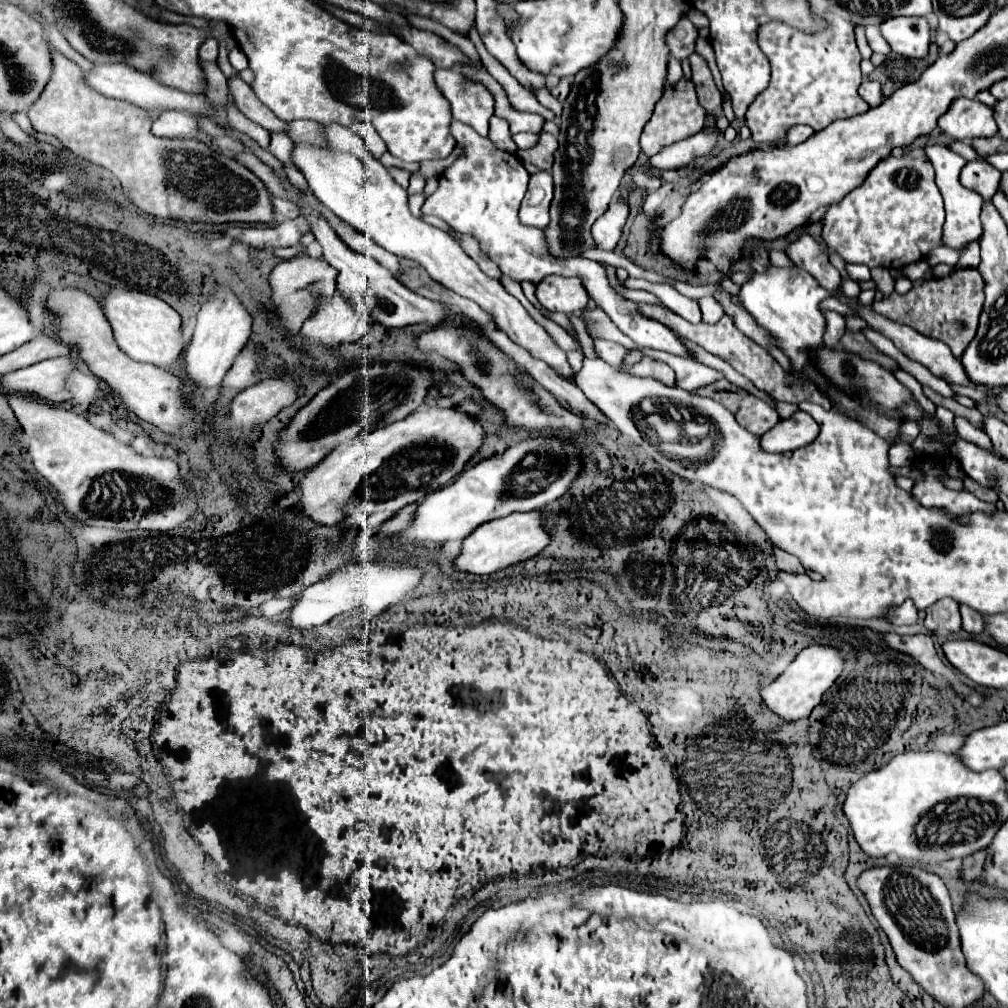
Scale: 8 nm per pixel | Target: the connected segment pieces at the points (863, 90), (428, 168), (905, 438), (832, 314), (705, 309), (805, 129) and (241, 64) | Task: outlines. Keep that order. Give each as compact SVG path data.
M864 78L864 82L862 82L862 86L860 86L860 96L868 102L868 106L870 108L874 108L874 106L878 106L880 102L882 102L882 90L880 90L880 84L878 82L872 82L872 80L868 80L868 78Z
M456 146L454 152L444 160L426 160L426 162L420 164L420 174L424 174L424 176L442 176L444 170L448 166L452 166L456 162L456 158L460 158L462 154L464 154L462 146Z
M903 422L899 428L899 439L905 443L911 444L916 437L919 435L920 431L917 422Z
M825 311L826 330L824 330L824 344L834 348L838 346L844 330L846 330L846 318L835 311Z
M706 296L706 298L698 298L698 306L700 306L700 312L702 312L702 320L712 324L712 322L718 322L720 316L724 316L724 310L720 304L716 304L714 298Z
M792 126L792 130L788 130L786 140L794 142L794 144L800 144L800 142L806 142L810 134L814 134L814 130L810 126Z
M234 46L234 48L230 50L228 60L230 60L230 64L232 64L238 72L240 72L240 70L244 70L244 68L248 68L248 58L246 58L246 54L244 54L238 46Z

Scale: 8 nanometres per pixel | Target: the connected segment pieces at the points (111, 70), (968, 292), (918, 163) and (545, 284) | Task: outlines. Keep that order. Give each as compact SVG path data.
M102 64L100 70L94 68L90 74L86 74L86 82L94 88L100 90L106 96L128 100L144 110L178 110L178 112L188 112L194 116L206 116L214 120L216 124L230 128L228 126L228 112L226 106L214 106L208 102L206 94L184 94L182 90L172 90L170 86L164 86L162 82L156 82L152 74L144 74L142 70L132 70L132 66L124 64Z
M958 268L946 278L928 278L916 282L908 294L892 292L888 298L874 300L872 310L876 310L876 314L892 322L912 326L916 332L928 338L944 342L956 358L962 358L964 350L968 348L968 342L972 342L978 328L978 316L984 304L982 288L984 288L982 276L976 270Z
M924 150L906 152L902 158L888 156L868 174L862 186L852 190L842 198L842 202L832 204L824 216L822 238L828 248L834 248L846 262L864 264L868 268L904 268L912 262L924 260L930 250L942 246L942 226L944 226L944 202L942 194L934 182L932 162L926 158Z
M564 276L542 278L536 286L536 298L546 310L564 314L582 312L590 300L578 278Z

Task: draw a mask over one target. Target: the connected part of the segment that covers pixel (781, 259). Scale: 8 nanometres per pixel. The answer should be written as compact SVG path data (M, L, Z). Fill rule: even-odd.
M768 248L768 256L770 256L770 262L774 266L792 266L790 258L782 252L782 250L774 250L774 248Z

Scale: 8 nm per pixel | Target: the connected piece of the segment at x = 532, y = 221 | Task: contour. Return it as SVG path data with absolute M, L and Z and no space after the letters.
M550 172L532 174L528 192L520 206L520 220L524 224L536 226L536 228L548 226L548 218L550 218L548 210L550 210L550 202L552 202L552 192L554 192L554 184L552 184Z

